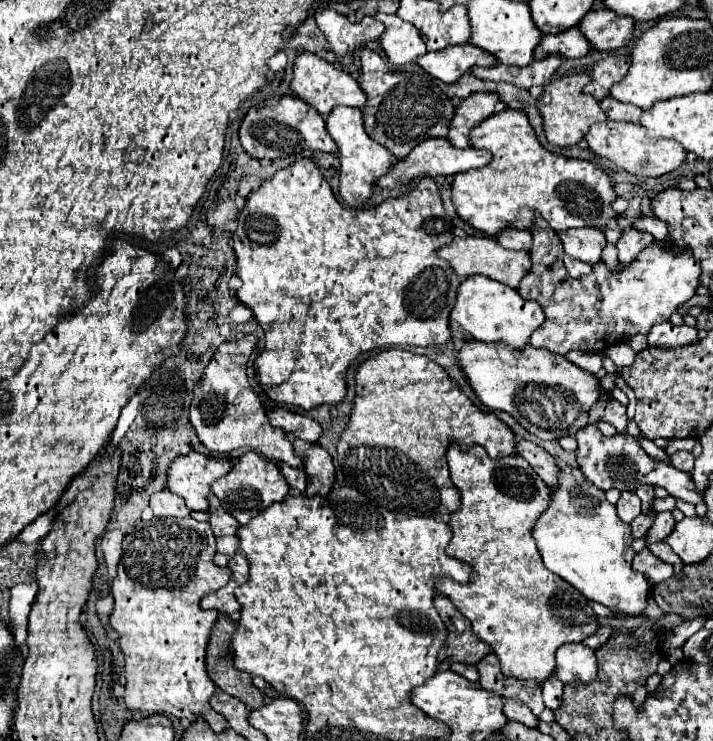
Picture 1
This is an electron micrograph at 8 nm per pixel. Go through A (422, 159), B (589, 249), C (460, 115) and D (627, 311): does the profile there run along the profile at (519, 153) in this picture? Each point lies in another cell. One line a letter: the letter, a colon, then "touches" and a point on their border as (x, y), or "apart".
A: touches (477, 167)
B: touches (590, 226)
C: touches (476, 126)
D: touches (542, 219)

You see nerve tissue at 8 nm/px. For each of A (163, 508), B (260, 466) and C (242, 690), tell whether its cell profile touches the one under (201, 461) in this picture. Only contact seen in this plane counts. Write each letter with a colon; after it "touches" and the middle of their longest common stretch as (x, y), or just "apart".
A: touches (179, 496)
B: touches (219, 477)
C: apart

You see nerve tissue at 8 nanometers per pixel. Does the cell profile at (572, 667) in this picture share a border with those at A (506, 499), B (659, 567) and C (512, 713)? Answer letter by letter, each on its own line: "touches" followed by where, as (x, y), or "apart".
A: touches (560, 647)
B: apart
C: apart

